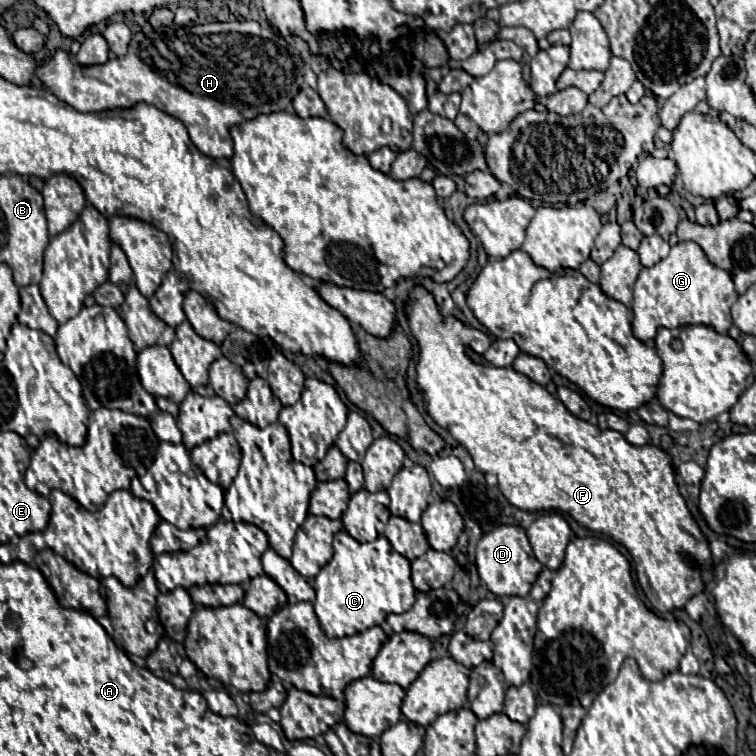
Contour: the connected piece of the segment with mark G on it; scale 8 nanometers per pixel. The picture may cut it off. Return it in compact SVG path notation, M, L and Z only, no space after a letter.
M678 242L672 246L668 258L652 268L642 268L634 284L632 332L642 342L652 340L660 326L678 328L686 324L706 324L726 334L732 326L730 308L736 298L734 282L726 270L712 266L696 242Z

